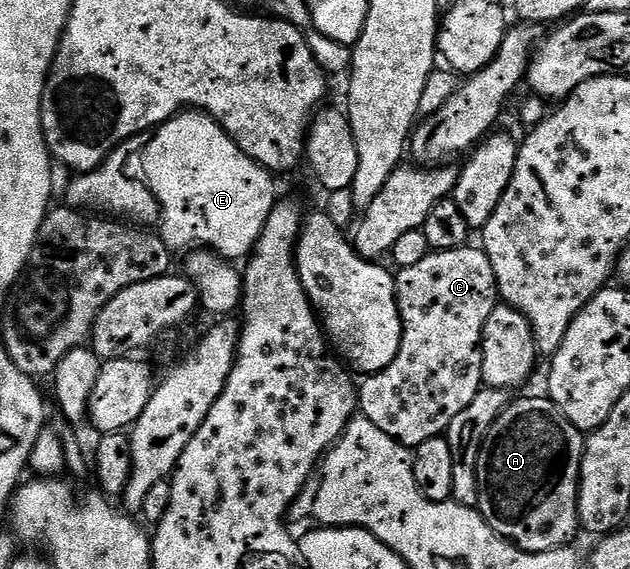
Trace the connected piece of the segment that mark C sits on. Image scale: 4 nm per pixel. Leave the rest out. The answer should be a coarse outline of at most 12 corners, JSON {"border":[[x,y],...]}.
{"border":[[474,245],[397,272],[400,349],[358,406],[413,449],[483,390],[500,296]]}

